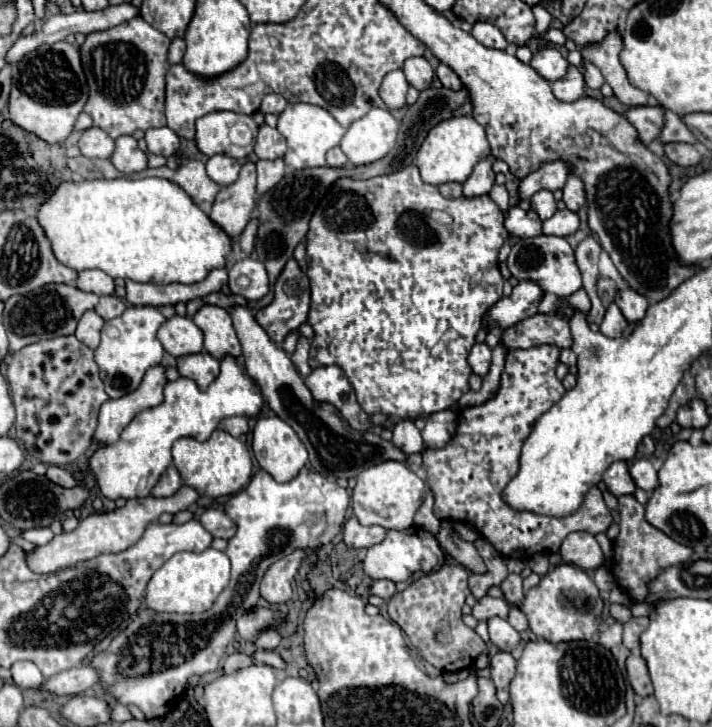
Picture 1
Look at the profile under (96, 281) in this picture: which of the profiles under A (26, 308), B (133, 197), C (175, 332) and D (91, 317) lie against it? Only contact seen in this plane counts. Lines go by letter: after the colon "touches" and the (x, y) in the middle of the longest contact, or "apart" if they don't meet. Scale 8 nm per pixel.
A: touches (85, 290)
B: touches (100, 270)
C: apart
D: apart

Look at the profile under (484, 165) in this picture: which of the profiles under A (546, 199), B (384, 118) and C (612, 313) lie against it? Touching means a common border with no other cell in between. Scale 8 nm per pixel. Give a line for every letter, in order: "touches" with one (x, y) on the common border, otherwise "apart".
A: apart
B: apart
C: apart

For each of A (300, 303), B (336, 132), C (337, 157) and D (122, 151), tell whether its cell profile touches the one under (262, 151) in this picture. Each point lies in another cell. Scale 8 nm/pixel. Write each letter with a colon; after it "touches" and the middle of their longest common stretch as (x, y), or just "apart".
A: apart
B: touches (283, 139)
C: apart
D: apart

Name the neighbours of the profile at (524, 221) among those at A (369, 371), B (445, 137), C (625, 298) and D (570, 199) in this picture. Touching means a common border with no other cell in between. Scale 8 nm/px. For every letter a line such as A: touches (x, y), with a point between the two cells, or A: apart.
A: touches (505, 227)
B: apart
C: apart
D: apart

